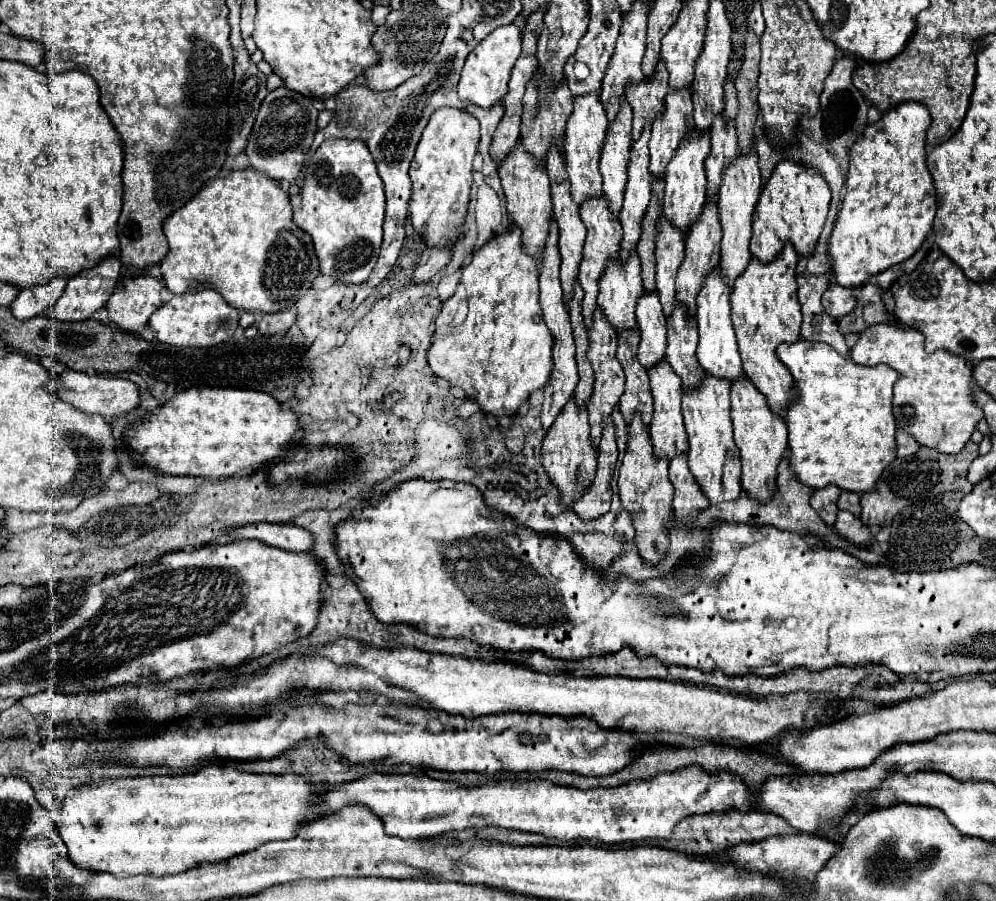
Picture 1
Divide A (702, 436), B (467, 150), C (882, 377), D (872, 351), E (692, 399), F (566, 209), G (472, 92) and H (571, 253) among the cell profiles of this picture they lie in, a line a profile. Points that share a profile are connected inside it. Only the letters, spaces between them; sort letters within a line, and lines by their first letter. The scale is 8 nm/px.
A E
B
C
D
F H
G

